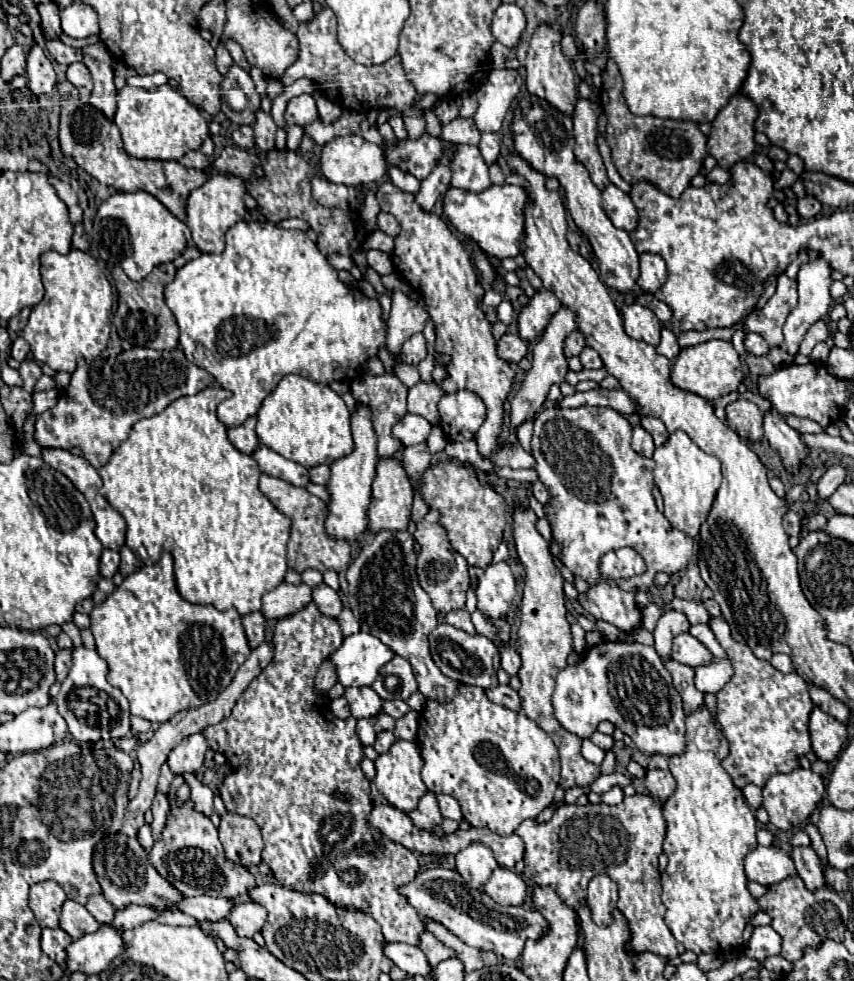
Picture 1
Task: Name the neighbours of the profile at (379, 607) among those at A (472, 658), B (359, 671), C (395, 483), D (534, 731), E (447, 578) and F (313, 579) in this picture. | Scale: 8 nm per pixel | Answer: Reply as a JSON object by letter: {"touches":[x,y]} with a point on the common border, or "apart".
{"A":{"touches":[434,660]},"B":{"touches":[379,639]},"C":{"touches":[388,529]},"D":{"touches":[456,693]},"E":{"touches":[422,588]},"F":"apart"}

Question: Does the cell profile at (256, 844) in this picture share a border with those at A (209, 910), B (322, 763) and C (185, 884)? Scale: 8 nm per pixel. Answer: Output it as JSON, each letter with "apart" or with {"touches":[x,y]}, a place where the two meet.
{"A":"apart","B":{"touches":[256,825]},"C":{"touches":[224,852]}}

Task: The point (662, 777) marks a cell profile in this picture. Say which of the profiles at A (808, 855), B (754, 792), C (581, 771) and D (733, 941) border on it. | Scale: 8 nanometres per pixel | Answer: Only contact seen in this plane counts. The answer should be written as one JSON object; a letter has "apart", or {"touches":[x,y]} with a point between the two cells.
{"A":"apart","B":"apart","C":"apart","D":{"touches":[675,784]}}

